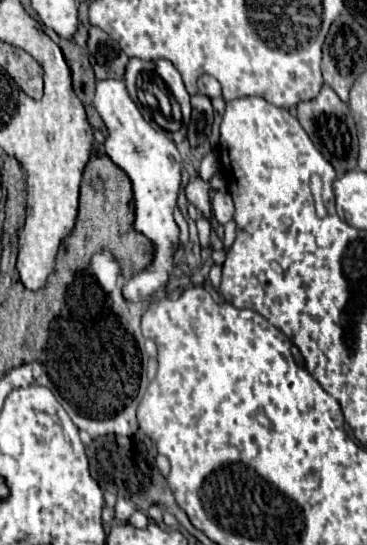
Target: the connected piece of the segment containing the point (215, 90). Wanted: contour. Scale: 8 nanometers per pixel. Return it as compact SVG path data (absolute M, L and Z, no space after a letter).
M204 74L198 78L198 88L200 88L200 94L206 94L208 98L216 98L222 94L220 82L210 74Z

